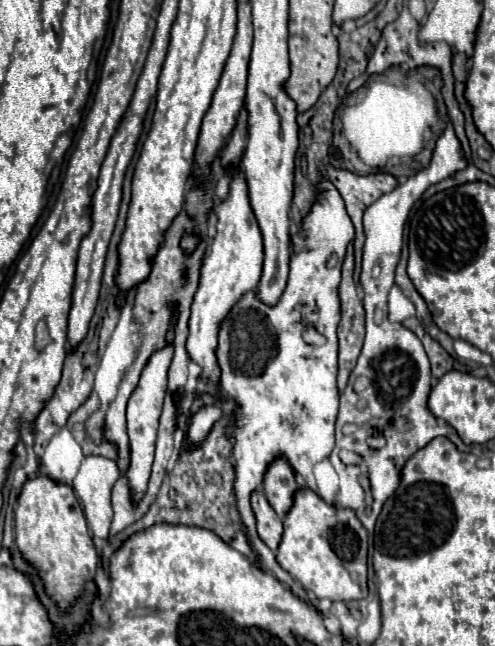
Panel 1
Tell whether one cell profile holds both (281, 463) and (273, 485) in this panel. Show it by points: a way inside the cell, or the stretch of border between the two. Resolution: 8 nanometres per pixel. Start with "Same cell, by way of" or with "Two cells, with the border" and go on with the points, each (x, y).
Same cell, by way of (271, 474)

